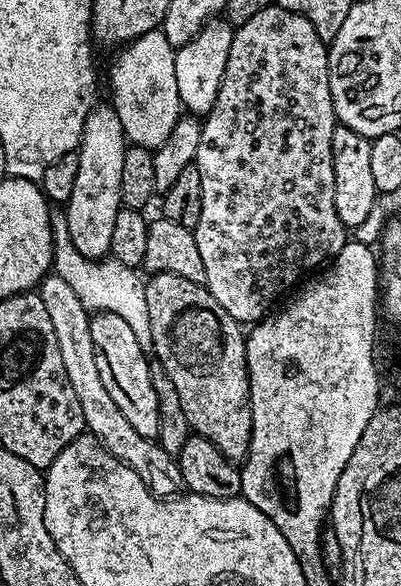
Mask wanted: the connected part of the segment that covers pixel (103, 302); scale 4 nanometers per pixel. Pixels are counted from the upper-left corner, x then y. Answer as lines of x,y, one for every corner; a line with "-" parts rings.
59,212
53,213
52,216
52,256
54,274
62,277
71,288
74,288
75,295
82,300
82,304
89,312
122,316
122,320
130,324
141,348
145,352
151,351
150,312
146,312
144,282
136,275
139,273
133,267
122,264
122,260
111,256
105,256
99,260
82,256
82,252
78,252
78,248
74,248
70,240
67,217

